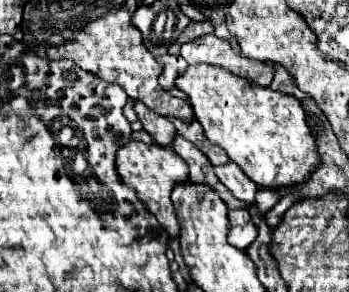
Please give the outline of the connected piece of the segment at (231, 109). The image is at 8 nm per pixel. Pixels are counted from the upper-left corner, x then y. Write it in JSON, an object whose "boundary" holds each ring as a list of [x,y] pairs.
{"boundary":[[[208,63],[188,65],[188,69],[176,79],[176,87],[188,95],[188,101],[194,109],[194,117],[204,127],[204,133],[210,139],[210,143],[220,145],[228,153],[228,157],[256,185],[266,185],[266,187],[298,185],[308,181],[310,173],[318,167],[320,155],[318,155],[314,137],[306,125],[306,113],[294,95],[274,91],[270,87],[258,87],[246,77],[234,75],[224,67],[208,65]]]}

